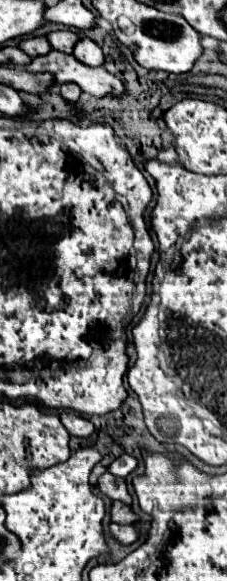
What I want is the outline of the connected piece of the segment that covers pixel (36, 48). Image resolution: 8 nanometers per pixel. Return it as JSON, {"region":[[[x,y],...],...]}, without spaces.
{"region":[[[27,38],[27,40],[23,40],[21,44],[19,44],[19,48],[23,50],[23,52],[27,52],[31,58],[35,58],[35,56],[39,56],[39,54],[49,54],[53,48],[51,48],[51,44],[47,42],[47,38]]]}

